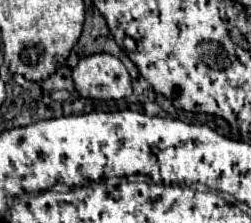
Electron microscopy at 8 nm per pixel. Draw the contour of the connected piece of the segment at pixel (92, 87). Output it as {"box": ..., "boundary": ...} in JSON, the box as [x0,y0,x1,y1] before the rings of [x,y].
{"box":[73,54,131,100],"boundary":[[[93,54],[73,68],[75,90],[83,98],[119,100],[131,96],[131,76],[123,62],[111,54]]]}

